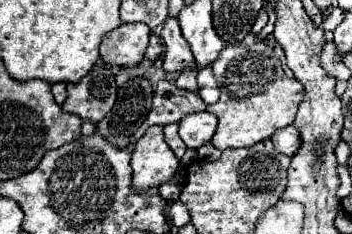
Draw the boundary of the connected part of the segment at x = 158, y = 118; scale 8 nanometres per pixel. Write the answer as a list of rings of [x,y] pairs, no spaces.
[[[160,80],[154,92],[152,110],[148,112],[146,120],[136,130],[136,134],[130,136],[130,146],[134,146],[134,142],[146,132],[148,126],[154,126],[154,124],[162,126],[162,124],[178,122],[182,116],[190,112],[202,112],[202,110],[206,110],[206,104],[202,102],[198,94],[194,94],[192,90],[182,90],[168,80]]]

